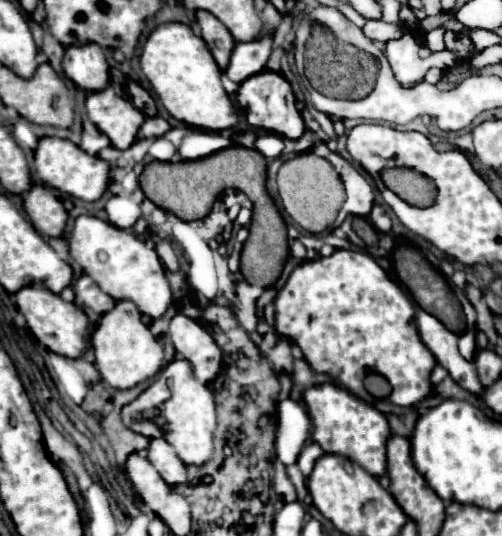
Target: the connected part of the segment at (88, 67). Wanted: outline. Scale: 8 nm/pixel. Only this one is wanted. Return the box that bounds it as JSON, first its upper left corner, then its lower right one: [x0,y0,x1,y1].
[62,42,108,92]

